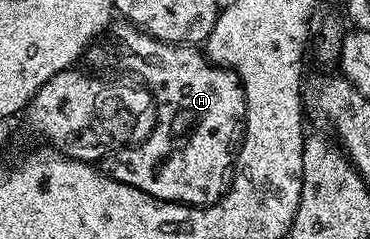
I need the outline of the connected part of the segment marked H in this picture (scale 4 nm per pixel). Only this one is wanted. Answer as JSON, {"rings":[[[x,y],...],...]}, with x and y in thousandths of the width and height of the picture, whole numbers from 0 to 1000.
{"rings":[[[316,96],[292,121],[295,188],[254,176],[230,205],[227,264],[235,259],[251,280],[243,289],[262,293],[276,234],[338,301],[373,301],[381,314],[378,347],[414,389],[414,410],[424,423],[424,506],[403,573],[381,590],[376,611],[303,640],[281,674],[281,715],[343,778],[365,778],[462,854],[578,854],[608,816],[614,741],[657,582],[662,381],[651,331],[622,285],[589,285],[586,272],[568,268],[551,213],[530,197],[508,184],[454,184],[400,151],[365,100]]]}

